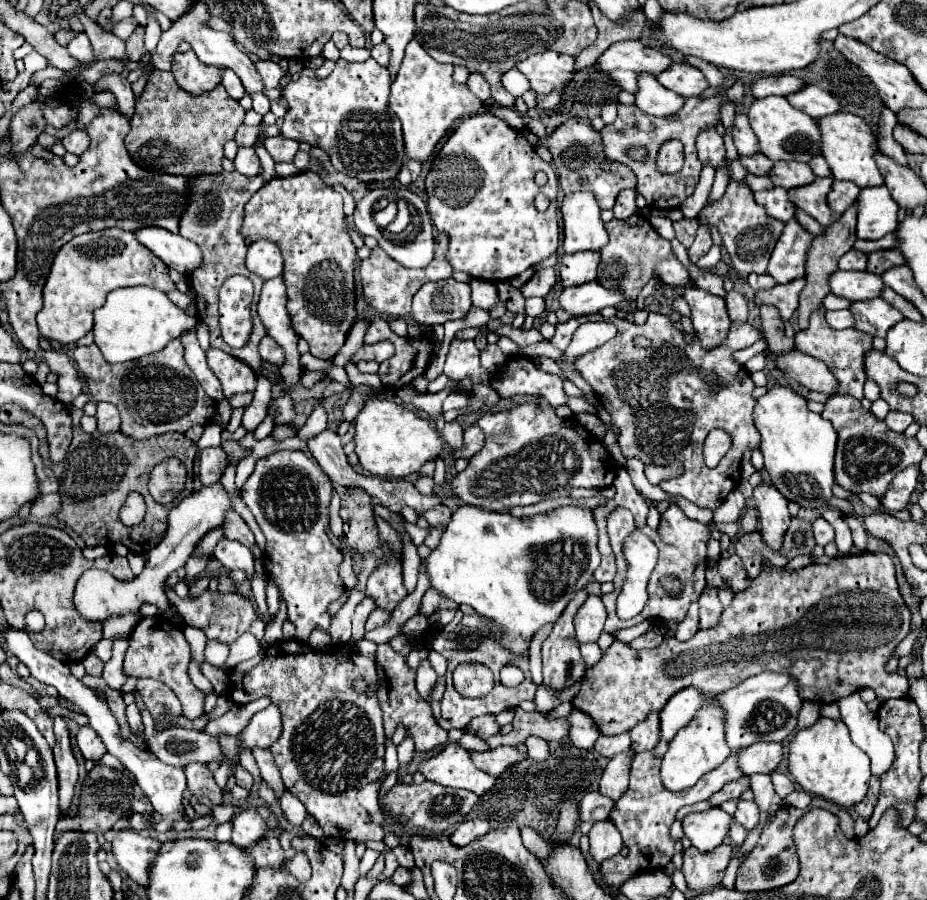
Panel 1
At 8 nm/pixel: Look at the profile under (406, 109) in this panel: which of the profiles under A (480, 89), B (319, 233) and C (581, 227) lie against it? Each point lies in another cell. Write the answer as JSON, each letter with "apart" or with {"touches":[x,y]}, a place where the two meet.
{"A":{"touches":[472,93]},"B":"apart","C":"apart"}

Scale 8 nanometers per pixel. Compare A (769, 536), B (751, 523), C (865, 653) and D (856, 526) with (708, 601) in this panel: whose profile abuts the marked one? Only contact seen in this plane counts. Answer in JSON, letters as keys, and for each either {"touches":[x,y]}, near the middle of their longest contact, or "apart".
{"A":"apart","B":"apart","C":{"touches":[716,623]},"D":"apart"}

